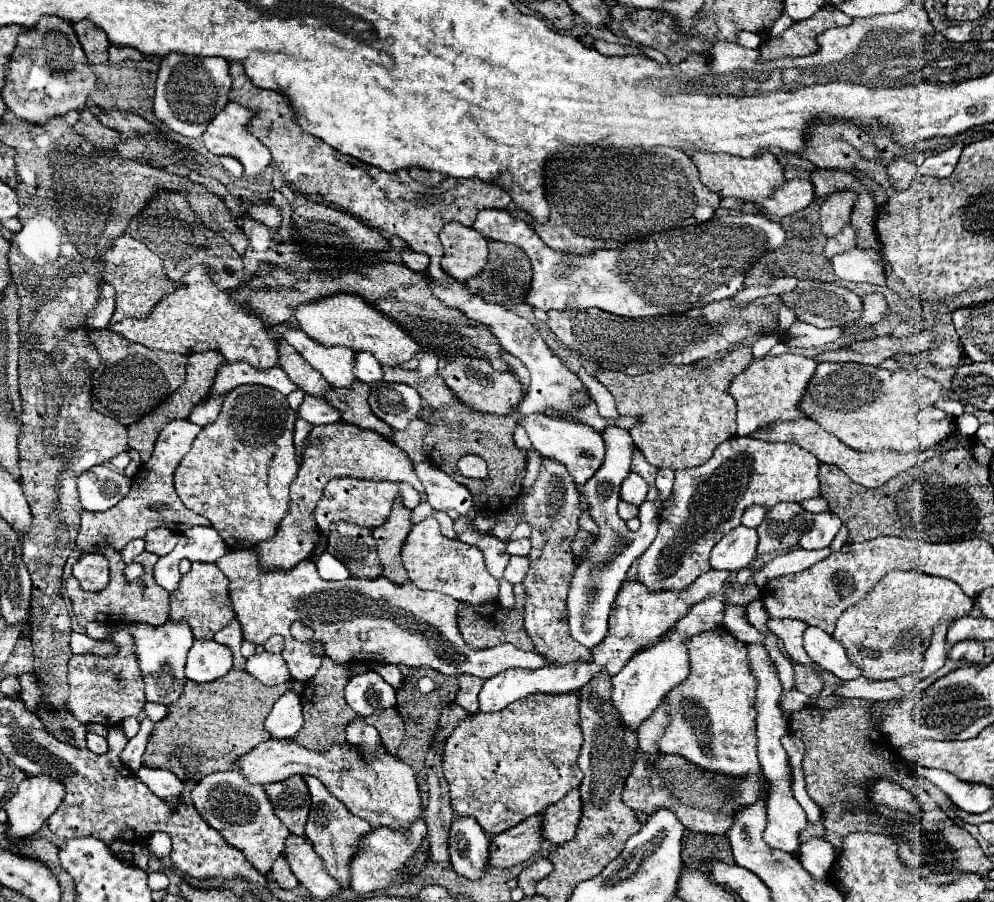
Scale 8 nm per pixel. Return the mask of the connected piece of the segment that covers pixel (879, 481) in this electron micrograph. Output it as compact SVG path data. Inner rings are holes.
M795 419L795 421L785 421L785 423L771 423L769 427L757 429L757 433L753 433L751 437L755 439L763 439L763 441L771 441L771 443L797 443L801 449L809 451L811 455L815 455L821 463L831 463L837 465L841 471L845 471L853 483L863 485L867 489L875 489L881 487L883 483L887 483L891 477L895 477L901 471L907 471L913 465L919 465L927 459L931 459L933 455L939 455L943 451L955 449L959 439L969 439L967 435L959 433L959 429L955 429L945 441L935 443L933 447L925 449L925 451L915 451L915 453L895 453L895 451L857 451L847 447L843 441L839 441L837 437L833 437L833 433L827 433L823 427L819 427L813 419Z

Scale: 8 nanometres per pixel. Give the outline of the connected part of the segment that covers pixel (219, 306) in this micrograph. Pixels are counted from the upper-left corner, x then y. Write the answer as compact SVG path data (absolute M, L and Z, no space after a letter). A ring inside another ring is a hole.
M193 267L181 283L175 283L177 291L167 295L149 319L123 319L109 329L123 335L133 343L141 343L149 349L161 349L167 353L191 355L210 350L219 351L227 363L247 361L259 371L277 365L277 345L261 321L247 309L231 301L229 291L219 289L211 279L207 267Z

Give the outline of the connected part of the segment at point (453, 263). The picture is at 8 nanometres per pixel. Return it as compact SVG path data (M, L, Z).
M447 223L441 229L441 243L445 249L441 267L459 283L477 275L487 263L487 241L483 235L461 223Z

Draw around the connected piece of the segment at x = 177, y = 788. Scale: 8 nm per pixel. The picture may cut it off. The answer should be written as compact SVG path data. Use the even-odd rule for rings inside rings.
M141 767L137 771L139 779L155 793L159 795L165 803L169 803L173 809L181 803L183 795L183 781L179 781L173 773L167 769L151 769L151 767Z

